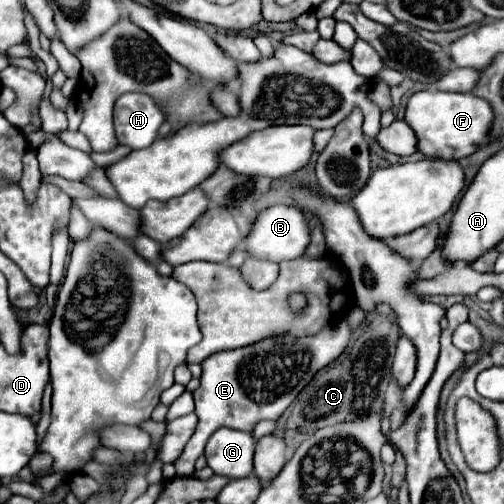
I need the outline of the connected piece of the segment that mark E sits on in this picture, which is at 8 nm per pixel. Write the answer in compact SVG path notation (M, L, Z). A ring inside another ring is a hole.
M343 315L335 325L325 327L321 333L313 337L275 337L249 347L221 351L207 357L201 363L201 385L193 391L195 415L199 417L199 423L181 457L175 461L177 475L193 475L197 457L203 455L209 435L217 429L229 427L239 431L253 431L253 427L261 419L279 419L283 411L297 399L299 391L303 391L311 383L315 373L331 365L331 361L337 361L339 355L347 351L349 341L351 333L347 325L347 315Z

